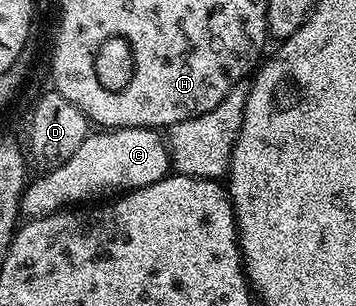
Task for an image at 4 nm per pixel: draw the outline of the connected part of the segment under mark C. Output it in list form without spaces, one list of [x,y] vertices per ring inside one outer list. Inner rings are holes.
[[[152,127],[98,129],[86,136],[80,149],[76,149],[76,153],[72,153],[64,165],[49,168],[35,183],[34,180],[27,182],[22,192],[21,214],[37,217],[75,205],[86,205],[99,197],[147,187],[165,179],[171,171],[170,148],[161,130]]]

